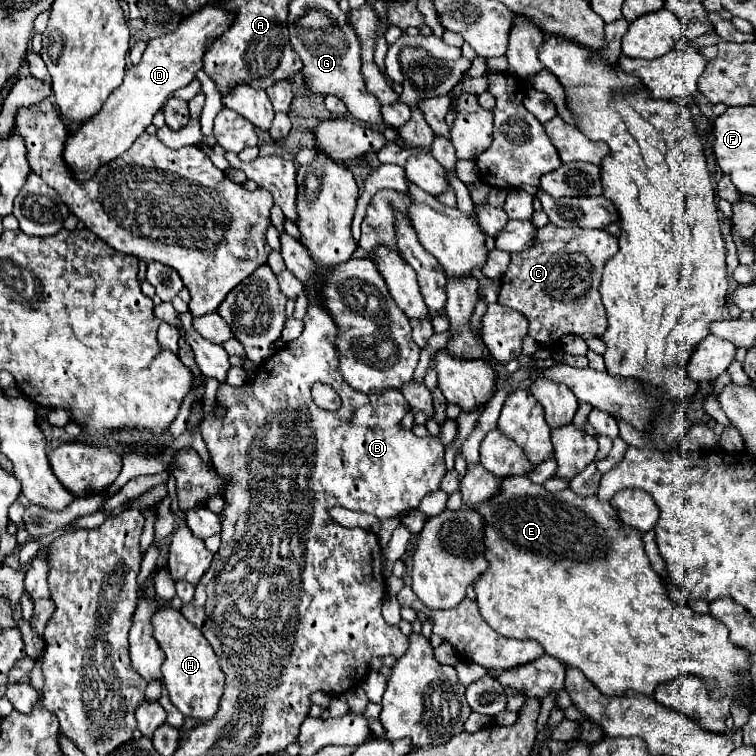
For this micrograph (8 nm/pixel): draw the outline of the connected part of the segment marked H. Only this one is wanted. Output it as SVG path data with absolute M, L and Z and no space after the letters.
M158 609L152 615L152 635L158 647L164 651L166 661L162 665L164 685L168 689L170 701L176 705L180 713L194 719L212 719L218 711L218 701L224 691L224 673L218 665L218 659L202 635L192 623L184 619L184 615L176 609Z

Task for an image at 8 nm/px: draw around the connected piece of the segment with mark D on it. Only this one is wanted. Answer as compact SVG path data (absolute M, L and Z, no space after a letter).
M206 5L188 19L182 19L174 31L148 41L142 61L126 71L124 83L106 99L100 113L66 139L62 159L76 181L92 179L98 167L110 163L130 149L130 145L152 123L152 117L162 109L166 99L196 77L196 73L202 69L202 55L206 47L212 45L212 41L220 37L220 33L224 33L230 23L232 15L228 11L218 5Z

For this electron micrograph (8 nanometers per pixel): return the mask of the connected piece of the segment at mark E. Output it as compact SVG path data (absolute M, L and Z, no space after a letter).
M506 475L502 479L500 493L484 499L482 503L478 503L474 507L474 511L484 519L484 557L486 557L490 567L484 571L484 579L476 579L472 583L472 587L476 591L476 603L480 607L482 617L500 635L510 637L510 639L534 639L534 641L538 641L550 657L558 659L564 665L572 665L572 667L580 669L584 673L584 677L596 689L600 689L604 695L624 695L626 691L636 691L636 693L642 693L646 697L652 697L654 689L660 683L666 683L666 681L670 681L678 675L684 675L684 673L700 675L702 679L706 679L706 685L708 685L708 689L712 691L714 697L724 697L724 695L732 695L732 697L740 695L742 697L740 687L750 689L748 653L730 643L728 629L724 627L724 623L720 623L712 615L698 615L692 609L680 607L680 605L676 605L668 599L666 587L664 587L660 575L652 569L652 565L646 557L644 543L642 543L642 533L628 527L628 525L624 525L624 523L620 523L618 515L616 515L616 511L612 509L610 503L604 503L604 501L596 499L596 495L580 497L572 489L562 489L558 493L550 493L550 491L544 489L544 485L536 485L528 477L518 477L518 475L508 477Z

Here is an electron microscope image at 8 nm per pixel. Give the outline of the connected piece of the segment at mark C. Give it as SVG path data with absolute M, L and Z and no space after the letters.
M548 223L538 229L536 243L530 249L512 253L498 303L528 317L528 335L542 347L552 349L564 335L592 333L600 337L608 321L598 287L606 261L616 253L618 239L604 229L560 229Z

